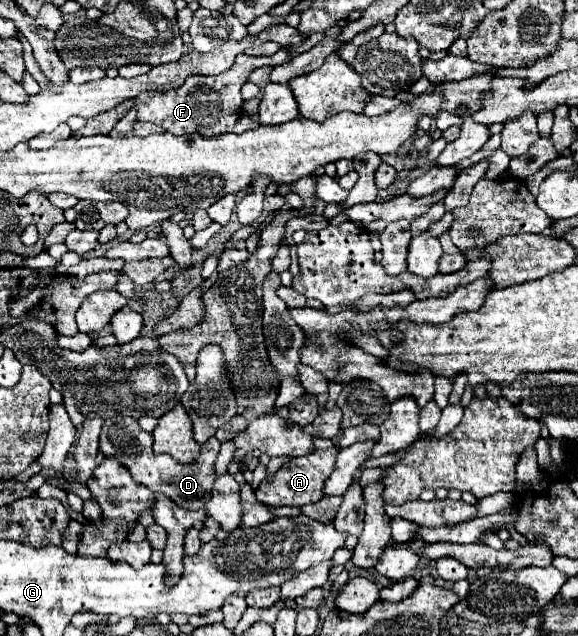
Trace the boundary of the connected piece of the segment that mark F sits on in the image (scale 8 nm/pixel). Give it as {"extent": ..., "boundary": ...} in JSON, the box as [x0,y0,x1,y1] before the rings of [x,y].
{"extent":[134,47,290,137],"boundary":[[[282,47],[278,53],[272,57],[250,57],[250,55],[238,55],[234,65],[212,77],[204,75],[192,75],[186,79],[186,83],[178,91],[146,91],[134,99],[134,105],[138,107],[138,121],[152,121],[160,127],[164,127],[172,135],[190,135],[190,133],[202,133],[204,137],[210,135],[222,135],[222,133],[232,133],[236,121],[242,115],[242,95],[240,89],[248,81],[248,75],[264,65],[284,65],[290,61],[290,47]]]}

